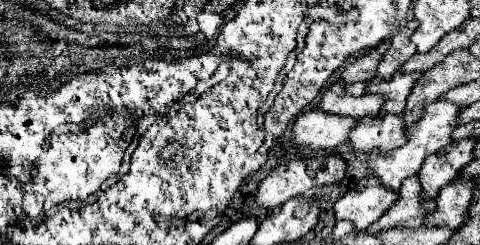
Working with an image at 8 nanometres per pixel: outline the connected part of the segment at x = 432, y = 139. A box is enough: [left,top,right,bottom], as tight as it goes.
[369,100,463,190]

